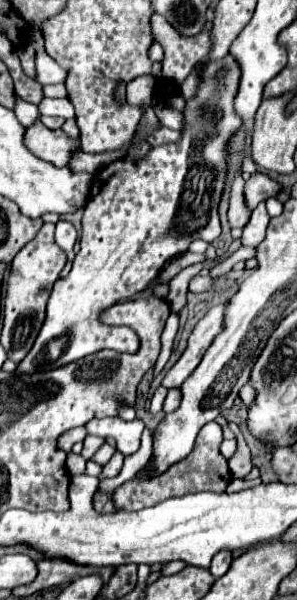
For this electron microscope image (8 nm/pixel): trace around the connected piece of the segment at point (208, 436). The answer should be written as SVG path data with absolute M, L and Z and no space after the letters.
M209 422L201 428L201 432L197 434L193 452L183 458L181 462L171 464L163 474L159 476L139 476L139 478L131 478L129 482L121 484L115 492L113 492L113 504L115 510L141 510L153 504L159 504L171 496L183 496L187 492L213 491L222 493L231 482L231 472L229 472L229 464L227 458L221 454L219 446L223 442L223 428L217 422Z

